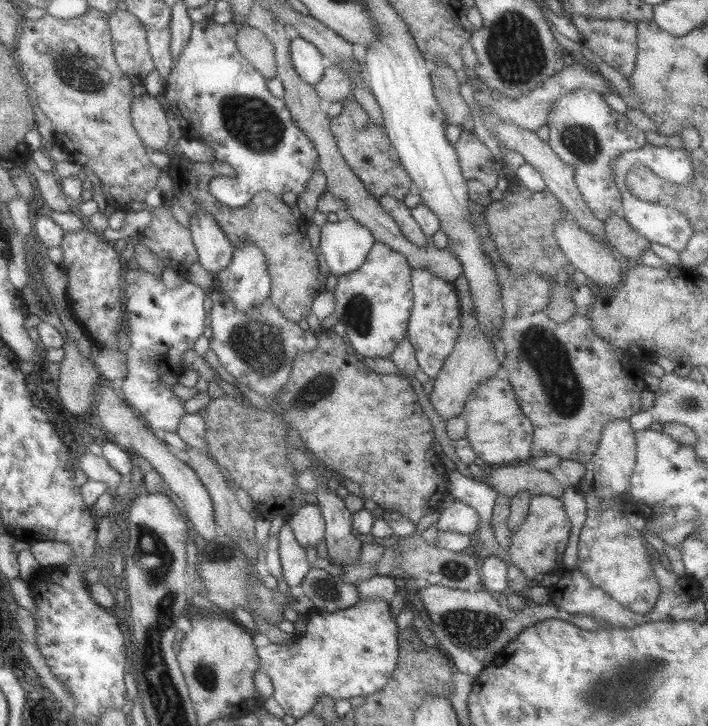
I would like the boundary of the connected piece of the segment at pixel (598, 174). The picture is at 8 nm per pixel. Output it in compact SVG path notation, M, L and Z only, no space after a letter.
M583 88L569 91L550 107L548 120L550 150L573 171L574 182L597 220L604 221L621 209L621 195L610 172L609 162L627 150L636 150L646 143L644 132L638 130L624 114L609 108L597 91Z

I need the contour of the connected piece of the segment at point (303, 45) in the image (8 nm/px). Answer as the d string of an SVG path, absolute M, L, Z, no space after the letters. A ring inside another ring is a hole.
M291 35L288 49L295 72L302 81L313 87L321 79L326 68L324 56L316 46L294 35Z

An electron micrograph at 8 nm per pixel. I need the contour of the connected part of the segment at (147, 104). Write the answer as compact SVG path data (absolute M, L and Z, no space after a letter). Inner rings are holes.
M145 93L132 100L130 110L130 120L140 142L148 151L164 151L170 133L162 105Z

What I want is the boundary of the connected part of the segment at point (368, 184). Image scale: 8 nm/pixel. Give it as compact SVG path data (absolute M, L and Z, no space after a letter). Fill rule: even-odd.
M352 98L341 101L343 107L336 118L330 118L330 130L335 138L338 150L349 169L364 184L367 192L378 198L387 195L402 200L413 191L411 179L400 166L395 150L387 142L383 128L370 122L363 110Z

